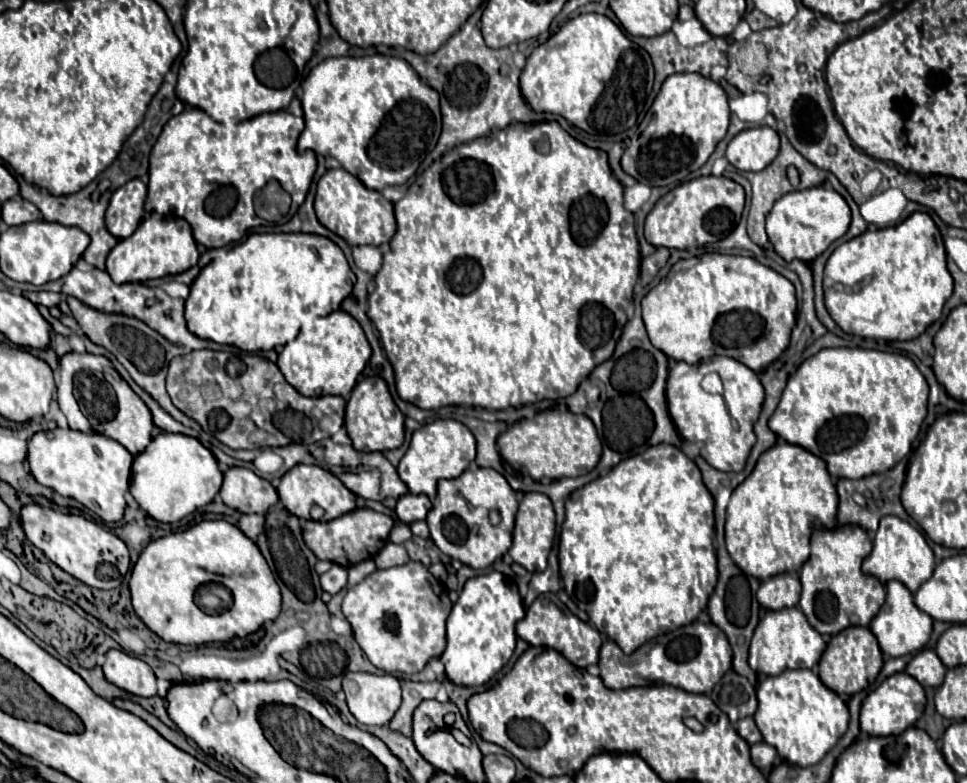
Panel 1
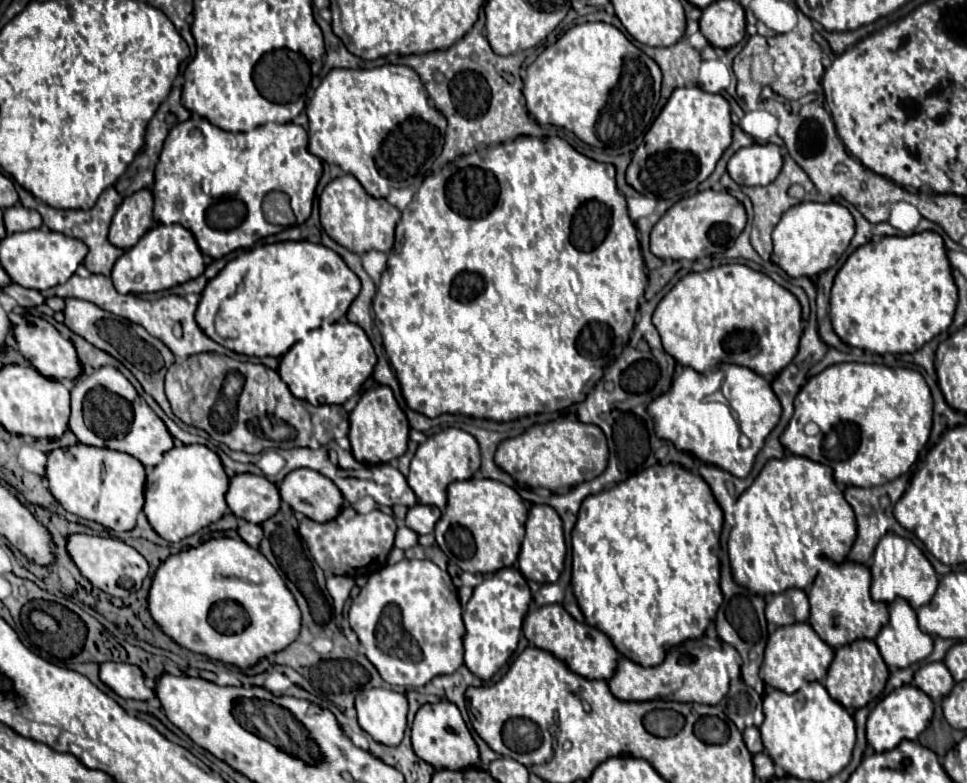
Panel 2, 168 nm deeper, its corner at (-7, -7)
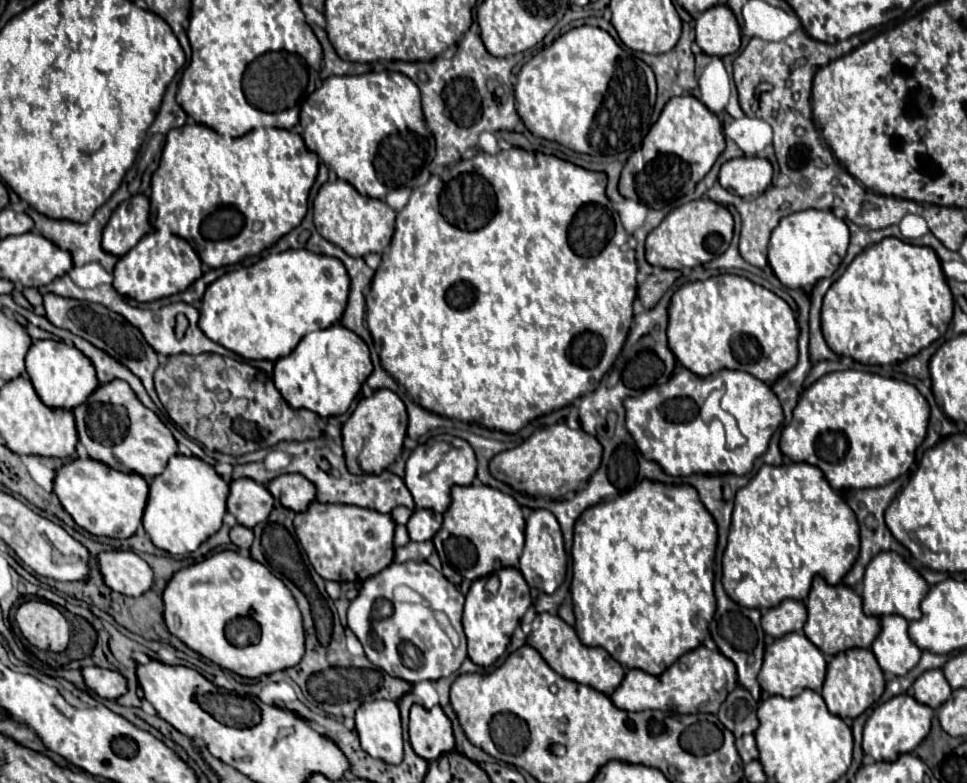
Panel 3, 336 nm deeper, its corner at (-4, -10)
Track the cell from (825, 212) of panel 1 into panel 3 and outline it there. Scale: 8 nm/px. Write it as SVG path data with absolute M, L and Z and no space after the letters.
M803 210L779 222L769 242L769 264L775 276L787 288L813 288L817 280L833 276L845 258L849 246L849 228L845 220L835 218L831 210Z

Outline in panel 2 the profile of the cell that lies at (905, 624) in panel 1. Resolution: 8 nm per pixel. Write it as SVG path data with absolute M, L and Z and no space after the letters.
M896 597L888 607L890 621L874 639L886 665L902 669L926 659L932 653L934 639L918 627L912 605L906 599Z

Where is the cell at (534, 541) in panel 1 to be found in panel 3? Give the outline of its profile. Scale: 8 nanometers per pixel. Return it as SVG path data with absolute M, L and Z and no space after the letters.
M533 510L531 516L527 518L525 548L519 560L519 570L531 588L537 588L545 594L553 594L559 588L559 584L565 580L567 554L563 546L563 536L561 536L559 522L549 510Z

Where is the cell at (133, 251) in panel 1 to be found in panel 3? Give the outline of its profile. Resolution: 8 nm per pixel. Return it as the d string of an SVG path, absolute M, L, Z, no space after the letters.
M151 232L143 236L143 240L139 240L139 244L117 262L113 270L113 286L119 294L129 296L137 302L153 302L187 290L197 278L201 278L201 274L201 260L187 244L187 240L173 234L163 236L161 232Z

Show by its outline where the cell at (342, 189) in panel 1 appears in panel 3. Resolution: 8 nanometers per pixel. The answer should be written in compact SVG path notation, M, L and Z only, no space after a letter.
M345 180L325 182L313 200L313 220L317 232L355 258L361 258L369 252L383 254L389 248L395 232L395 216L395 210L383 200L361 196Z

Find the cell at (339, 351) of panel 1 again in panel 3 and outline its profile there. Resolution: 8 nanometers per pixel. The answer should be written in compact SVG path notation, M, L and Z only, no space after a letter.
M335 324L331 328L309 330L297 344L297 348L279 358L273 370L275 388L295 410L305 408L321 418L345 414L353 398L361 390L361 384L371 374L371 358L367 344L351 330Z

